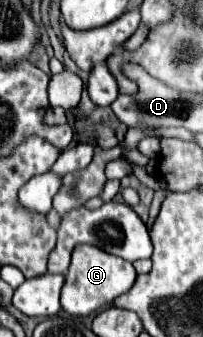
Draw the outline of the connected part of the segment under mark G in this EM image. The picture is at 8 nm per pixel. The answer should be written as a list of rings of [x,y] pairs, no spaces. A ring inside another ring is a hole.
[[[77,245],[73,251],[73,257],[71,257],[65,285],[61,289],[61,307],[69,315],[77,315],[77,317],[91,315],[91,313],[103,309],[105,305],[109,305],[115,297],[127,293],[133,287],[135,277],[137,277],[135,267],[129,261],[109,255],[93,245]]]

